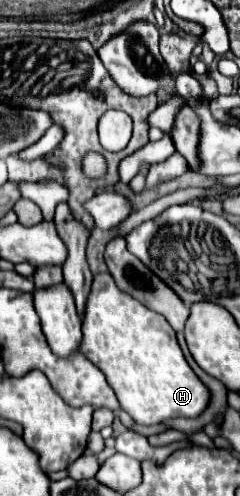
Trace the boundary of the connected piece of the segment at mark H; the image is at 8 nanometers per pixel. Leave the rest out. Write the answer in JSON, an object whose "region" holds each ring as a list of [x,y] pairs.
{"region":[[[100,273],[94,277],[92,291],[86,303],[84,321],[82,321],[82,345],[80,353],[84,353],[104,375],[108,385],[114,389],[120,407],[138,423],[138,425],[156,425],[168,419],[196,419],[210,405],[210,389],[196,377],[196,373],[186,363],[182,349],[178,345],[174,329],[168,321],[154,313],[152,309],[140,305],[128,293],[122,293],[110,273]]]}

